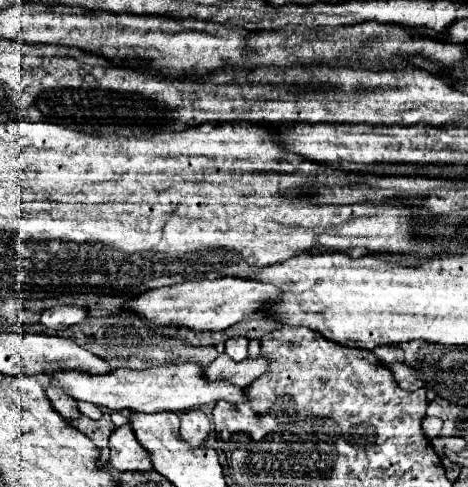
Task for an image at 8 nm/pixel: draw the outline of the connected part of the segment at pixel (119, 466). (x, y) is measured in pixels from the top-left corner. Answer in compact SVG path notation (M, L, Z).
M131 426L115 428L109 438L109 468L111 470L153 470L151 454L137 442Z

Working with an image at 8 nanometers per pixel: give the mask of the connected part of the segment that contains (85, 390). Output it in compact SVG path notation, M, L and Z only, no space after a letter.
M195 362L185 364L161 364L147 370L129 370L117 368L107 374L89 374L81 370L61 370L53 374L53 380L63 386L63 390L77 400L93 402L109 410L141 410L147 414L153 412L185 412L203 404L215 404L225 400L229 404L247 402L247 392L241 386L235 386L225 380L209 380L205 376L205 366Z

